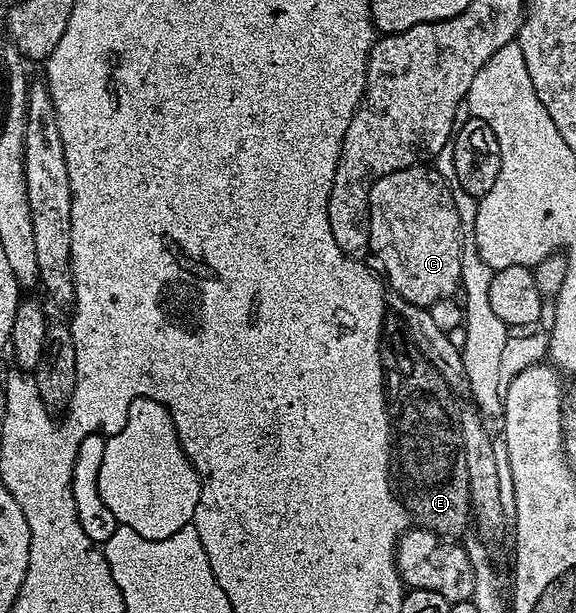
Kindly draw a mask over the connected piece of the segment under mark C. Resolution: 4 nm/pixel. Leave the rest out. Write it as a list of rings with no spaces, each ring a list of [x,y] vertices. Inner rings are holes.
[[[426,165],[380,177],[370,190],[370,251],[378,254],[393,294],[418,307],[433,308],[459,290],[464,240],[451,184]]]

